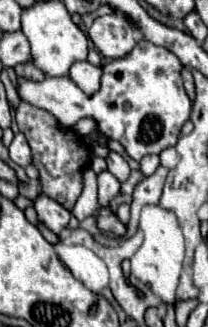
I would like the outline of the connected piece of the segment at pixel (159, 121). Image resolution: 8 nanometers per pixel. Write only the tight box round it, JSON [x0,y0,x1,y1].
[18,41,192,161]

